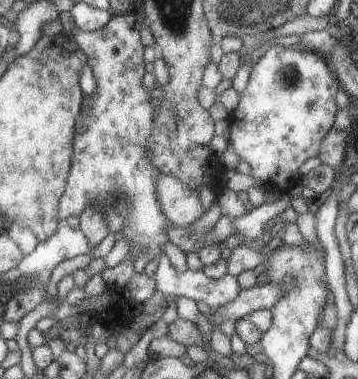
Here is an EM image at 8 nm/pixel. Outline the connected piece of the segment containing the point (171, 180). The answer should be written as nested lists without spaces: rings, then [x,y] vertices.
[[[161,173],[157,195],[172,227],[188,227],[206,214],[199,192],[172,175]]]

